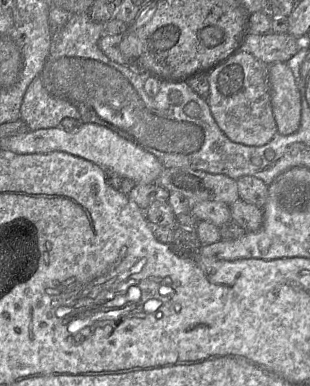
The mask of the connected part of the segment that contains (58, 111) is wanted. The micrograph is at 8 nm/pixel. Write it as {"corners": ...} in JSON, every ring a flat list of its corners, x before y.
{"corners":[[40,74,30,83,20,108,20,118,29,127,29,131,59,127,64,118,80,121,78,108,70,101,51,95,44,87]]}

